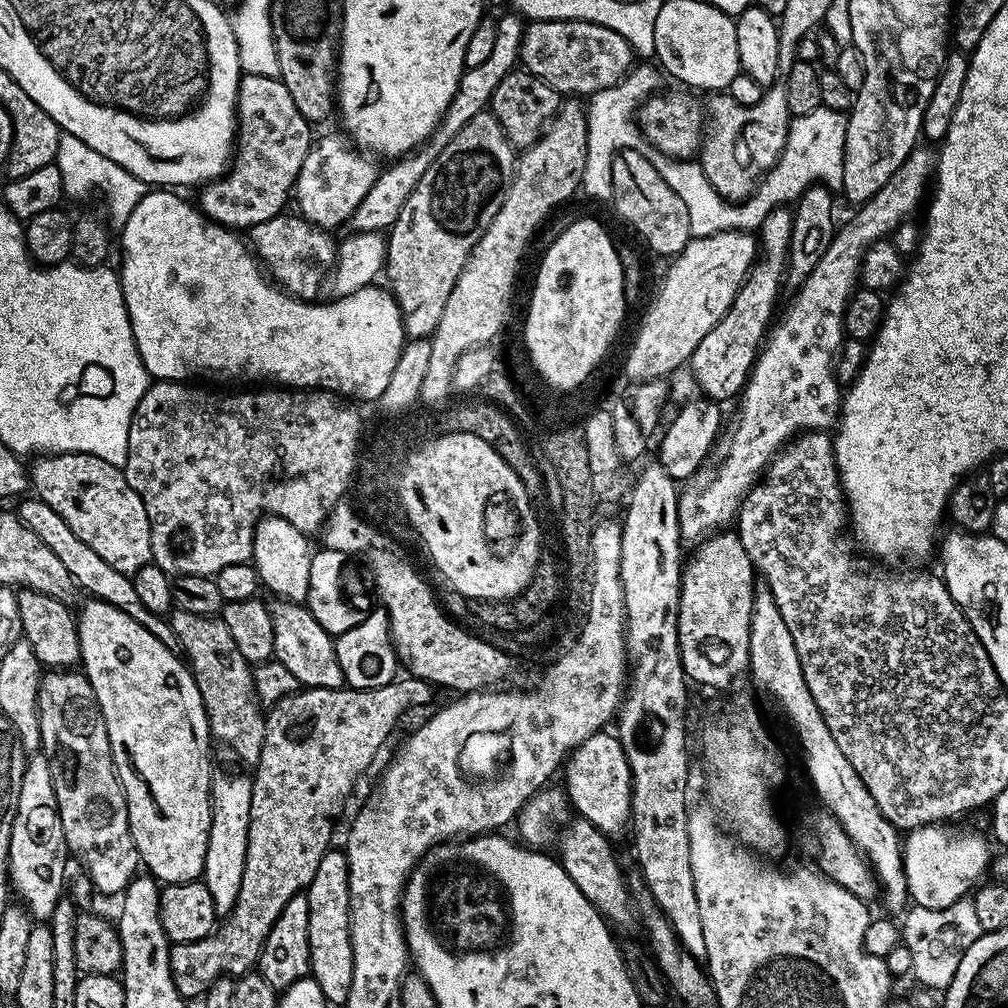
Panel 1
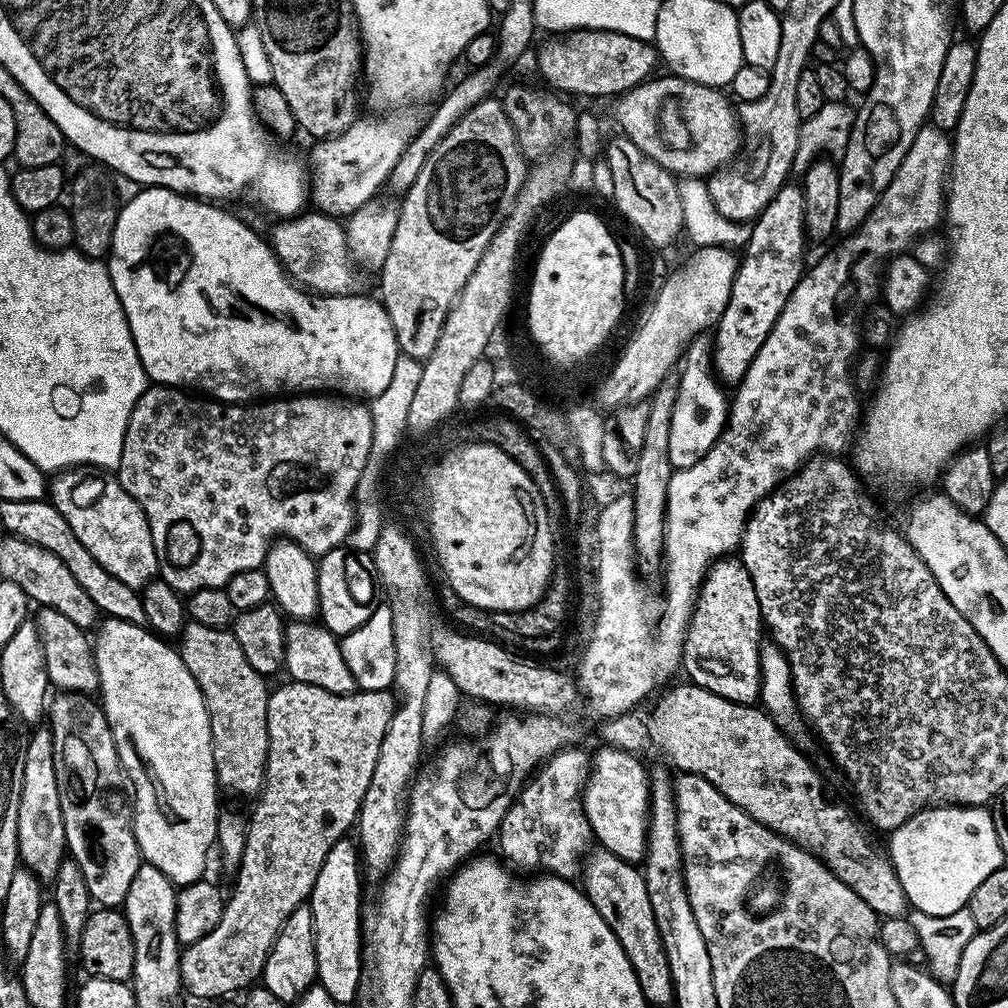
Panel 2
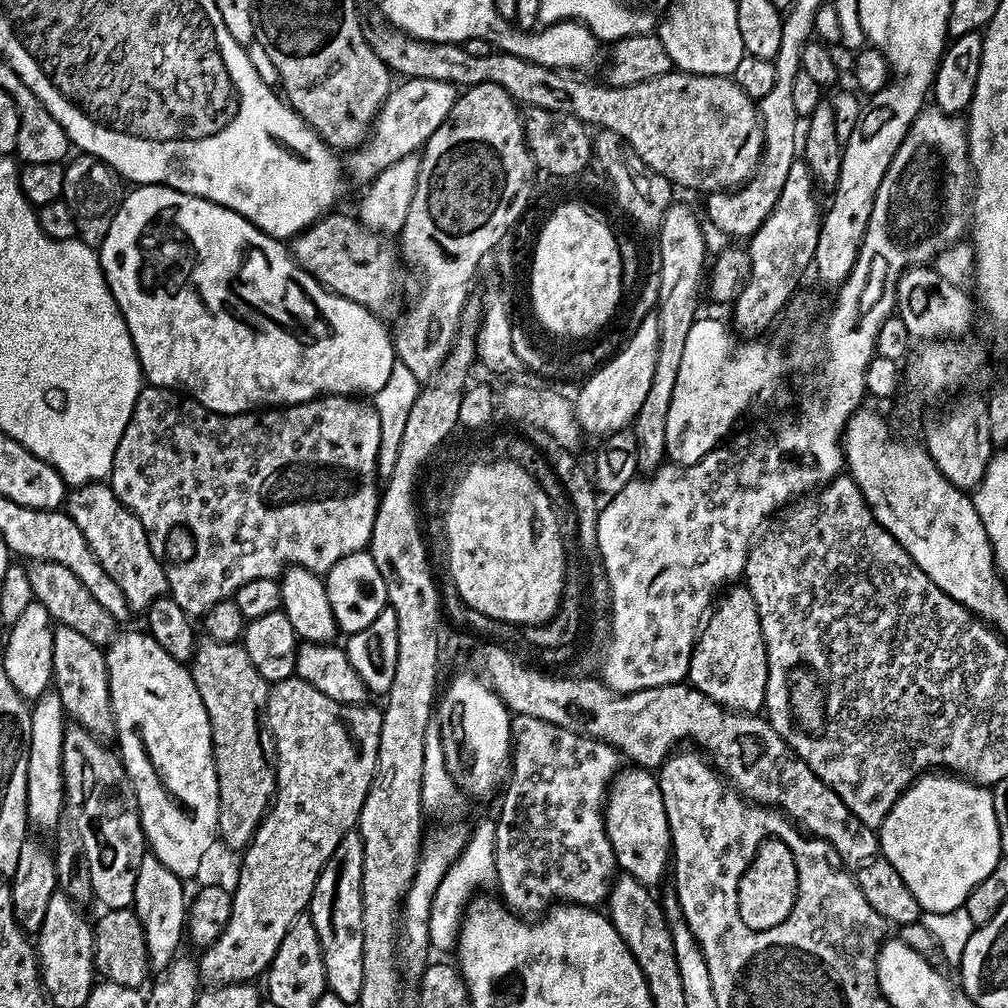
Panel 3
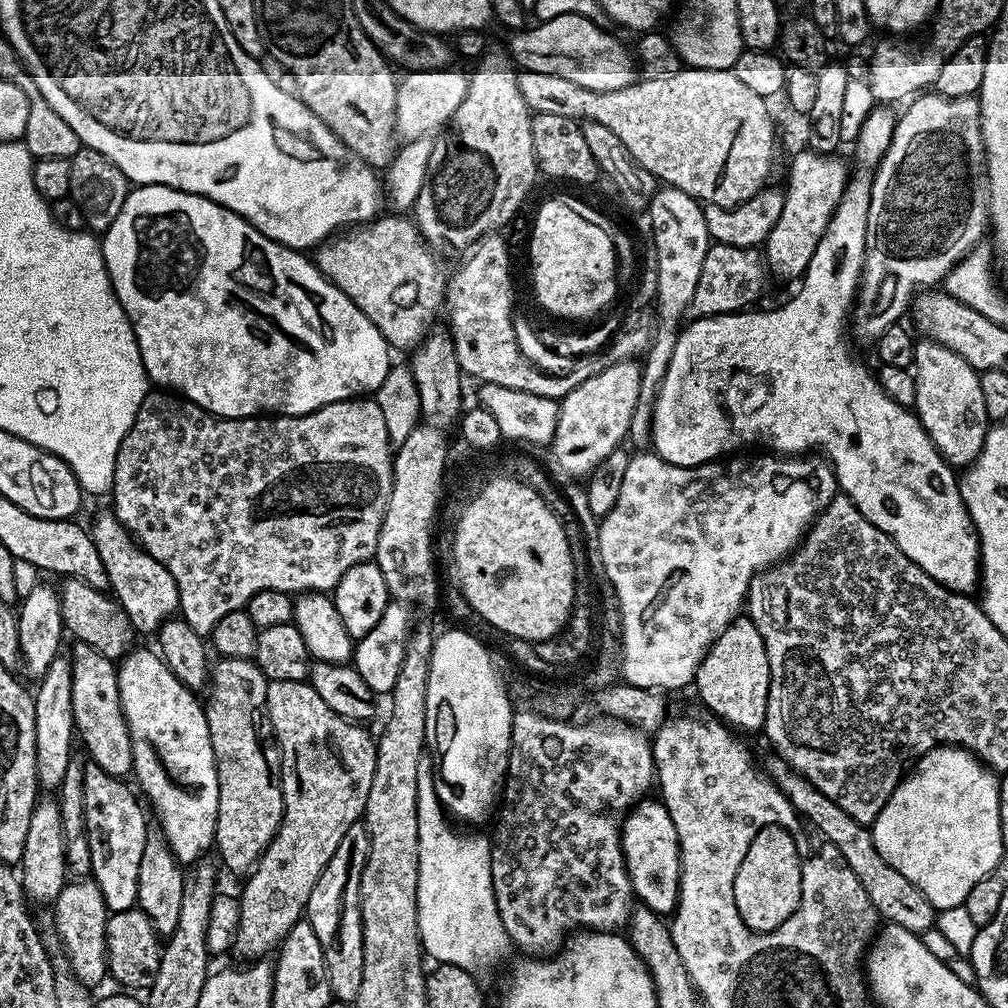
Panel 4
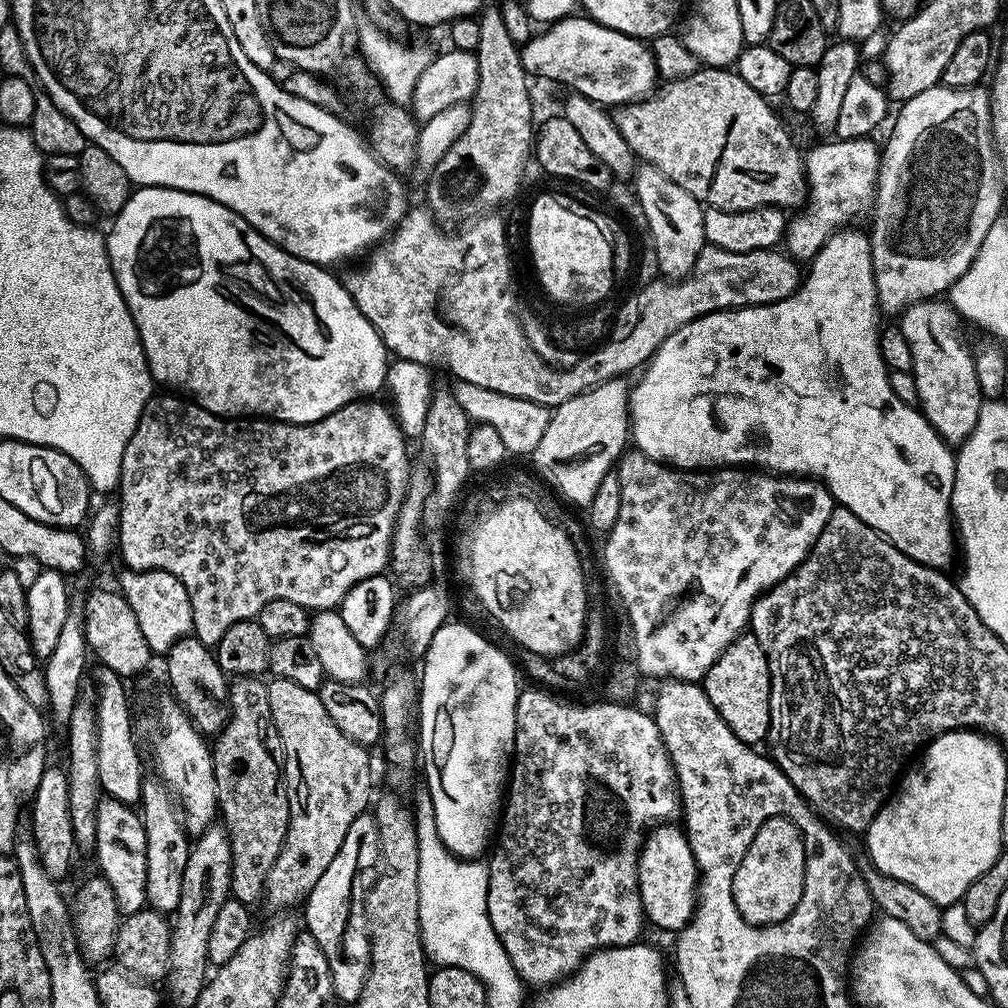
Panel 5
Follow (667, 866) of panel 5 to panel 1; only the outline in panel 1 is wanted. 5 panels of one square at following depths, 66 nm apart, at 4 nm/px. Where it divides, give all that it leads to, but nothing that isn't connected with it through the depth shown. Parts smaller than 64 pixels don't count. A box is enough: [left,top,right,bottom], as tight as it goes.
[562,730,632,834]

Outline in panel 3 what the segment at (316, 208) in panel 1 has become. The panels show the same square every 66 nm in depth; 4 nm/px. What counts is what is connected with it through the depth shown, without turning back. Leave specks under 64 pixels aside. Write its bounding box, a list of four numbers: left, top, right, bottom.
[344,79,458,184]

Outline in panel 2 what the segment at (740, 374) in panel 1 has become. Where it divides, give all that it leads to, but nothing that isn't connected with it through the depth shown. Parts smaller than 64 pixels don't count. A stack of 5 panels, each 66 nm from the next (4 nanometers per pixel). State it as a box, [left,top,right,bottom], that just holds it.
[710,182,806,386]

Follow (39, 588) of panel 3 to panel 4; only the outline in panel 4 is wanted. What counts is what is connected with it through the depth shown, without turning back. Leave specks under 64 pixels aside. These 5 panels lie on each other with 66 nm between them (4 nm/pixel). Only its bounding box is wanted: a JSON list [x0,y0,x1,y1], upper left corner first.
[59,578,134,662]

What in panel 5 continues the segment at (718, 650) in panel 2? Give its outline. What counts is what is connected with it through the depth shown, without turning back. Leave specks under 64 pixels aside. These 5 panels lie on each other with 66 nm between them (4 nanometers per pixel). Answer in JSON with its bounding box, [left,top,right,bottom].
[702,634,772,746]

